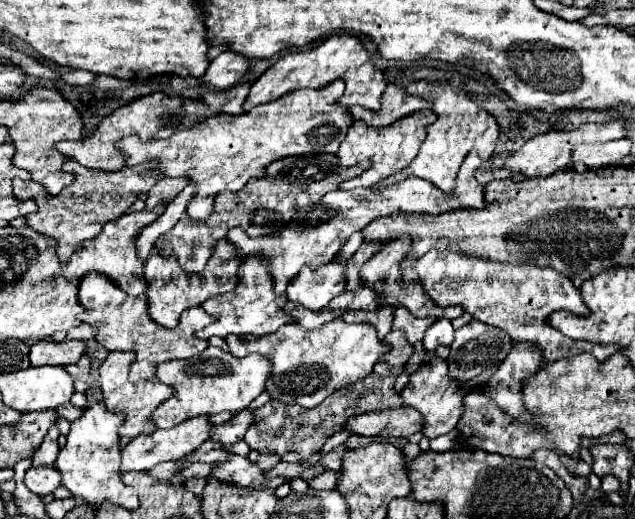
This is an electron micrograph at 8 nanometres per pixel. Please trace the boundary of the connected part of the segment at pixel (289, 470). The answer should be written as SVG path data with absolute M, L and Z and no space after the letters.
M281 460L273 469L269 470L267 474L270 477L284 477L286 482L290 482L295 479L296 476L301 476L304 470L305 467L303 465L298 465L298 462L289 463Z

